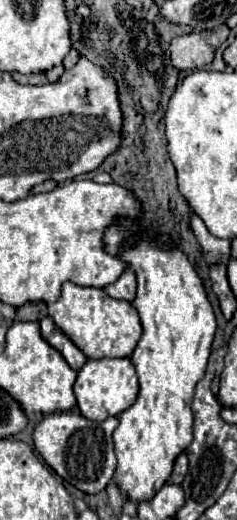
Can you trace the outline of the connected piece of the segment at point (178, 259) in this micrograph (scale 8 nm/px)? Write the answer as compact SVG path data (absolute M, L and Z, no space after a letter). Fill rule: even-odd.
M118 219L106 227L102 243L104 251L124 261L138 279L132 305L140 315L142 337L130 359L140 379L140 393L134 405L118 417L120 425L114 431L118 467L114 477L132 501L144 501L166 483L174 459L192 441L194 387L206 371L216 317L202 279L186 253L166 241L160 231L150 235L142 219ZM132 237L136 237L136 243L128 245Z

